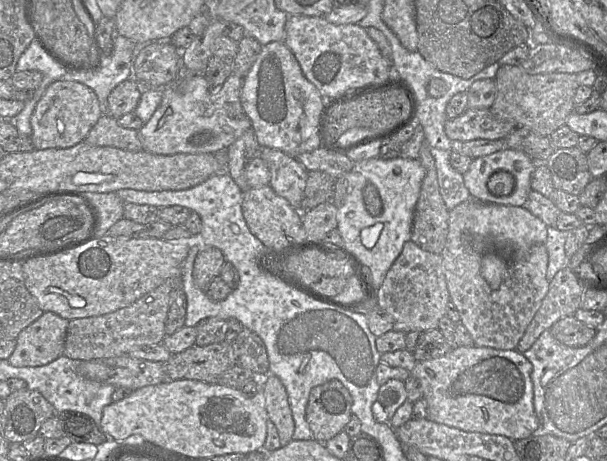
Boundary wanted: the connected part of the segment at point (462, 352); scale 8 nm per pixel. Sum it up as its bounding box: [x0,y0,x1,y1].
[410,346,538,441]

